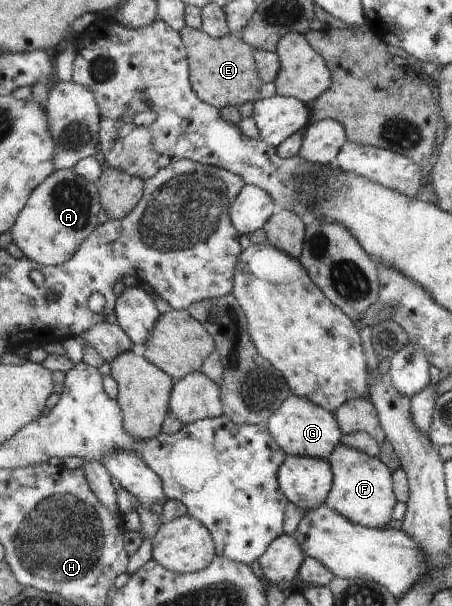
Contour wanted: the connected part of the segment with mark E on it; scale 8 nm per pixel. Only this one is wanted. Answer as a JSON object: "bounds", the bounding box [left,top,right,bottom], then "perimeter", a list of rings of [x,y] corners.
{"bounds":[181,25,260,109],"perimeter":[[[187,25],[181,33],[188,46],[192,68],[192,85],[206,103],[224,109],[226,106],[240,107],[257,100],[260,75],[253,64],[253,48],[239,34],[229,34],[223,38],[213,38],[205,29],[197,30]]]}

